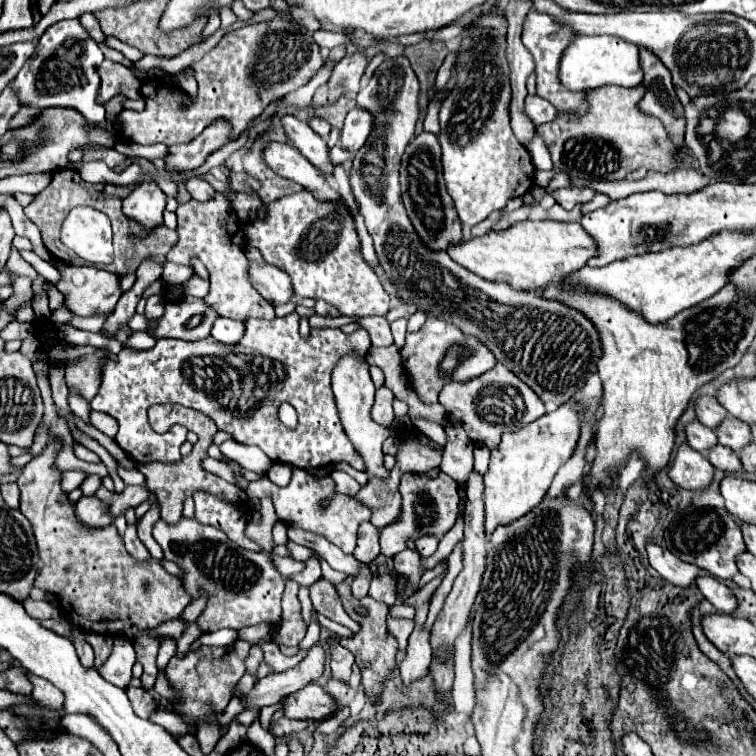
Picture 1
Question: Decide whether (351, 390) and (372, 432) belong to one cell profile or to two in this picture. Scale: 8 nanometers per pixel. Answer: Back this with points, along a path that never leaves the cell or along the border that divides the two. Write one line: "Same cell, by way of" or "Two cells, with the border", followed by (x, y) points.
Same cell, by way of (358, 422)

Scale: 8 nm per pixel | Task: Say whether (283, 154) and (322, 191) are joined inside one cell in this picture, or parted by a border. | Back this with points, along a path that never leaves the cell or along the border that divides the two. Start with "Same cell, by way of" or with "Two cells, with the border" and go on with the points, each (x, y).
Same cell, by way of (301, 168)

